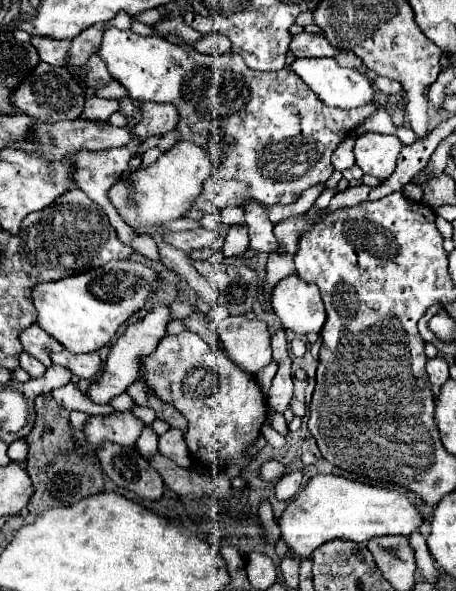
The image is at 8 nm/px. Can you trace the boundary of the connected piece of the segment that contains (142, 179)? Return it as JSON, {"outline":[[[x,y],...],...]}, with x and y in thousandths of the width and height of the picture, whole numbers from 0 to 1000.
{"outline":[[[390,240],[377,254],[351,261],[329,284],[307,284],[289,291],[281,305],[254,308],[237,332],[276,379],[298,382],[307,393],[325,396],[325,382],[399,369],[443,325],[443,311],[465,294],[465,288],[469,274],[452,254],[425,247],[421,240]]]}

